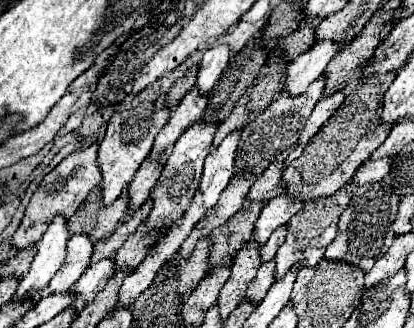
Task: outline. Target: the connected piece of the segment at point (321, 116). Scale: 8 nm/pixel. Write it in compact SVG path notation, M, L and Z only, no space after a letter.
M340 90L340 92L336 92L334 96L322 96L320 98L320 102L316 104L316 108L314 108L314 112L310 114L310 118L306 120L306 126L304 126L304 132L302 132L302 136L298 138L298 146L296 146L296 150L288 156L288 162L286 162L286 166L290 164L290 162L294 162L298 156L300 156L300 152L302 152L302 148L308 144L308 140L324 126L324 122L340 108L340 104L344 102L344 98L346 98L346 94L344 94L344 90Z

